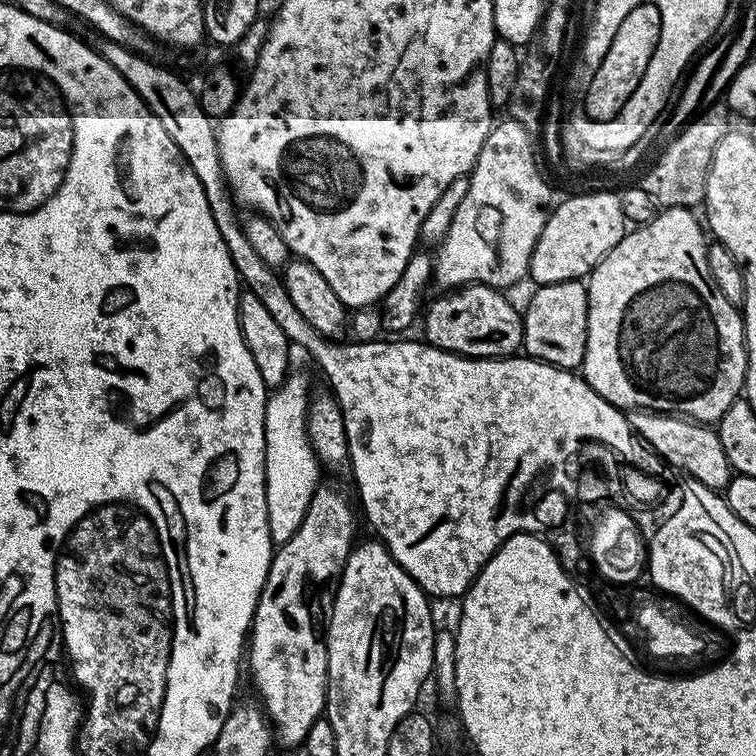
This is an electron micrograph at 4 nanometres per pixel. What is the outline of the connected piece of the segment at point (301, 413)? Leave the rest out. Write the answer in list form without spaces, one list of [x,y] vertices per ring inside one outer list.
[[[289,374],[269,395],[264,415],[266,506],[270,538],[276,546],[290,542],[290,538],[294,538],[298,526],[302,526],[302,518],[306,518],[310,498],[322,480],[322,468],[316,463],[316,455],[310,446],[306,430],[309,395],[310,383],[308,384],[307,378]]]

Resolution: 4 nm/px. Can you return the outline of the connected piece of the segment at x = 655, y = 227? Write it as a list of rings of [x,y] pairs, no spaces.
[[[665,208],[657,211],[656,216],[648,224],[642,224],[633,227],[631,230],[625,231],[624,237],[618,242],[618,246],[614,246],[614,250],[610,250],[598,262],[598,266],[590,273],[586,280],[588,289],[588,333],[586,334],[586,350],[584,351],[584,363],[582,365],[582,375],[587,384],[598,393],[602,398],[606,398],[606,402],[610,402],[616,408],[621,410],[651,410],[653,412],[667,412],[669,414],[679,414],[685,418],[691,418],[697,422],[716,422],[712,420],[720,420],[732,408],[732,403],[737,399],[741,399],[744,391],[744,375],[748,369],[748,352],[744,349],[744,318],[741,309],[737,305],[732,304],[726,294],[722,294],[722,290],[718,290],[718,286],[714,282],[714,278],[710,274],[710,262],[708,261],[709,241],[704,241],[706,237],[705,229],[696,221],[697,213],[691,208]]]

